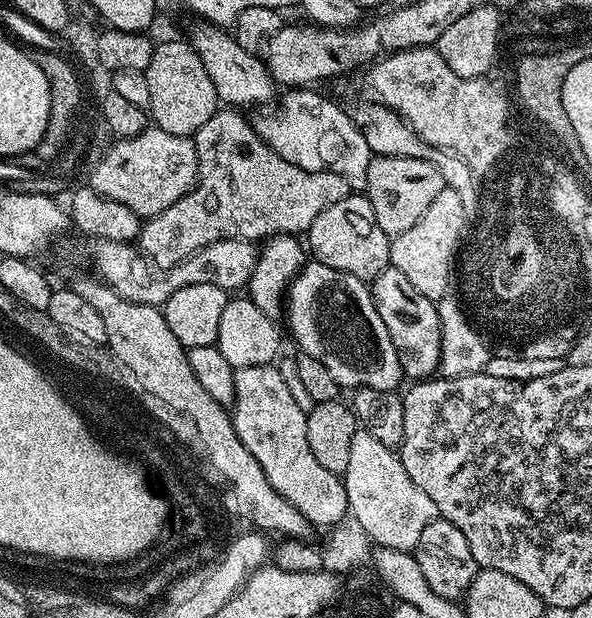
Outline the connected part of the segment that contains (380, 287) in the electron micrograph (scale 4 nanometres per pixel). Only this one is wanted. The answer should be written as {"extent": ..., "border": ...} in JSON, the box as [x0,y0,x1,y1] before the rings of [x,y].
{"extent":[371,266,441,381],"border":[[[392,266],[383,269],[371,282],[371,291],[375,310],[391,334],[391,346],[399,354],[399,366],[402,377],[410,381],[428,380],[441,366],[441,319],[437,305],[432,300],[423,298],[404,274],[399,274]]]}

